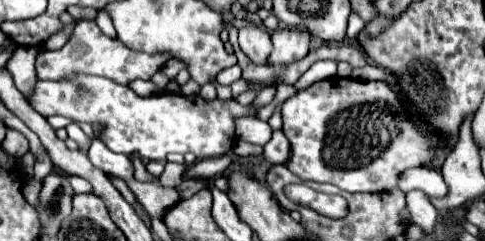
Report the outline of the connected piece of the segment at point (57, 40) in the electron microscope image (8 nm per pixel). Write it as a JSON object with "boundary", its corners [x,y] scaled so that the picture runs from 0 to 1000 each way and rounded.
{"boundary":[[[155,79],[155,95],[151,104],[134,104],[130,120],[126,120],[126,137],[113,137],[109,154],[101,154],[101,170],[93,170],[93,203],[101,203],[101,212],[109,212],[109,203],[126,203],[134,178],[138,178],[138,162],[146,154],[146,137],[151,137],[151,112],[163,95],[163,79]]]}

